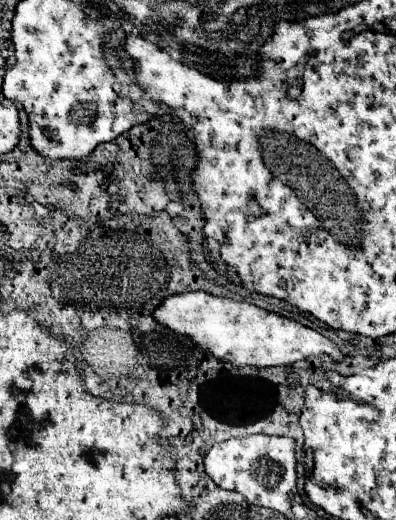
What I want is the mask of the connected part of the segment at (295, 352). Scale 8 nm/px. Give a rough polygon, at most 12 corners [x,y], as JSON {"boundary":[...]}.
{"boundary":[[202,290],[154,318],[232,366],[344,358],[312,328]]}

